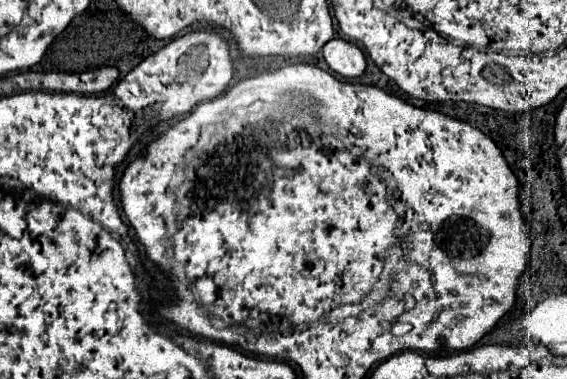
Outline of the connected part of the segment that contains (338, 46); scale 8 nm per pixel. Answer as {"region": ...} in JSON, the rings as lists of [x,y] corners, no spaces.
{"region":[[[340,38],[328,40],[322,48],[322,54],[328,66],[334,72],[342,74],[344,78],[358,78],[364,74],[366,60],[364,60],[362,50],[346,40],[340,40]]]}

